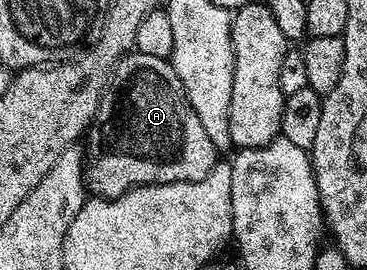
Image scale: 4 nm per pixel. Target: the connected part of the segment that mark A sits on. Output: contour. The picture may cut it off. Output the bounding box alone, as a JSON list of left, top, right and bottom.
[87,52,218,198]

